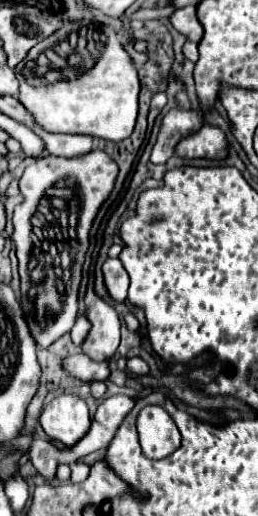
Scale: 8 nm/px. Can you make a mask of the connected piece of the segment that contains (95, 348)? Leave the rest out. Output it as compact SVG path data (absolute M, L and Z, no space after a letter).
M87 287L85 305L87 305L85 313L93 327L83 343L83 351L95 361L111 359L119 347L119 329L121 329L119 315L115 307L111 307L95 293L93 287Z

